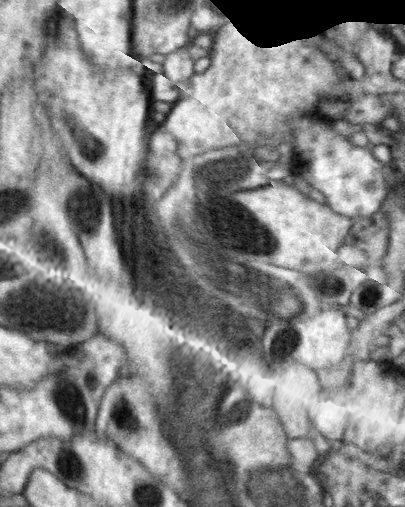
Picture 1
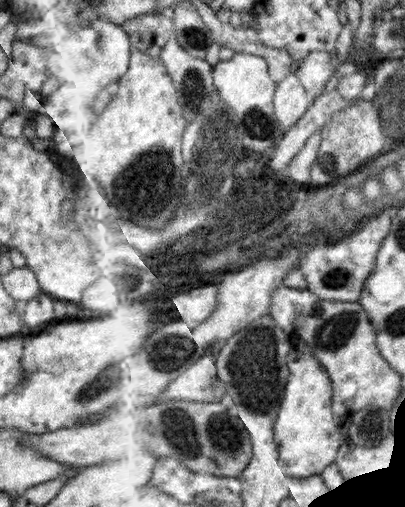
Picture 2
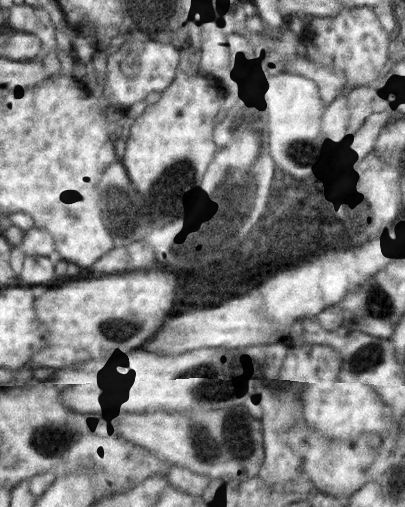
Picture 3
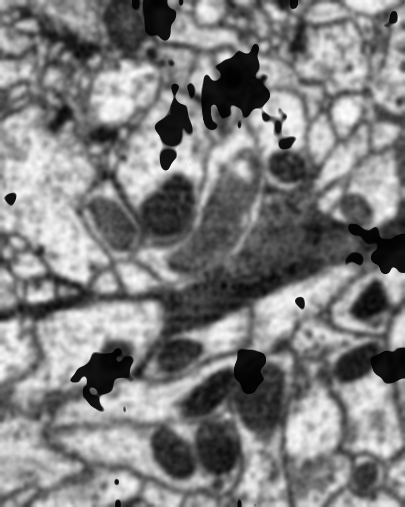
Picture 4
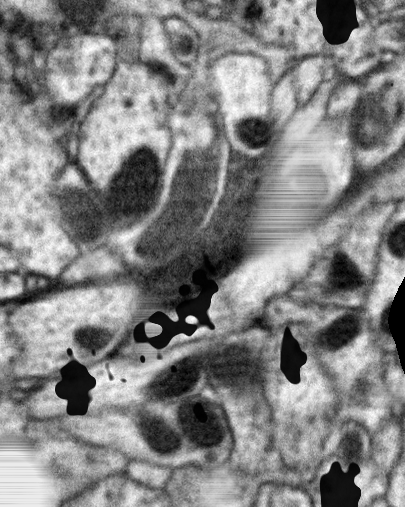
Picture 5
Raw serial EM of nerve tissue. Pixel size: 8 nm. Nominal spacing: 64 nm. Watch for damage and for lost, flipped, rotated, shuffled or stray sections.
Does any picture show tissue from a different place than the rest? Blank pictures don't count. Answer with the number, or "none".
none

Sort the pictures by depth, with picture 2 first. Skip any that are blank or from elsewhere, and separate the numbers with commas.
2, 1, 4, 5, 3

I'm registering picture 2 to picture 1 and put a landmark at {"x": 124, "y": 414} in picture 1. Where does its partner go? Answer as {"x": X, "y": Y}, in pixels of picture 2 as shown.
{"x": 341, "y": 272}

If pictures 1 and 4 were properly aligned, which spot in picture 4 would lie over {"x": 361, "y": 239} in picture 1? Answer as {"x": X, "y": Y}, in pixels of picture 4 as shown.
{"x": 180, "y": 74}

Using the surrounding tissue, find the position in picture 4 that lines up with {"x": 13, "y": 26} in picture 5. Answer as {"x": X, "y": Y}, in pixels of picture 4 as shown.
{"x": 65, "y": 46}

